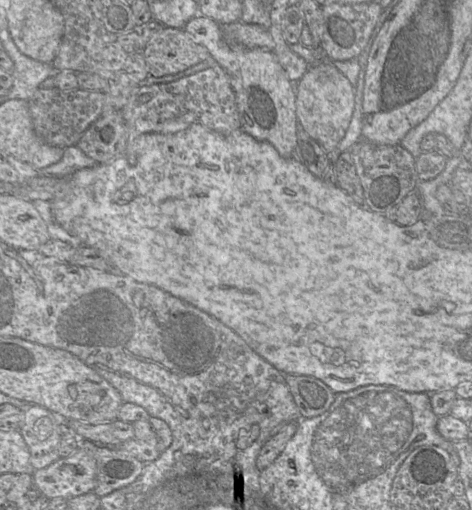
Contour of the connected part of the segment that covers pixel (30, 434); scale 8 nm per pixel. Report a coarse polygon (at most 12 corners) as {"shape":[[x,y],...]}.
{"shape":[[45,407],[24,409],[19,429],[34,470],[60,458],[60,423]]}

